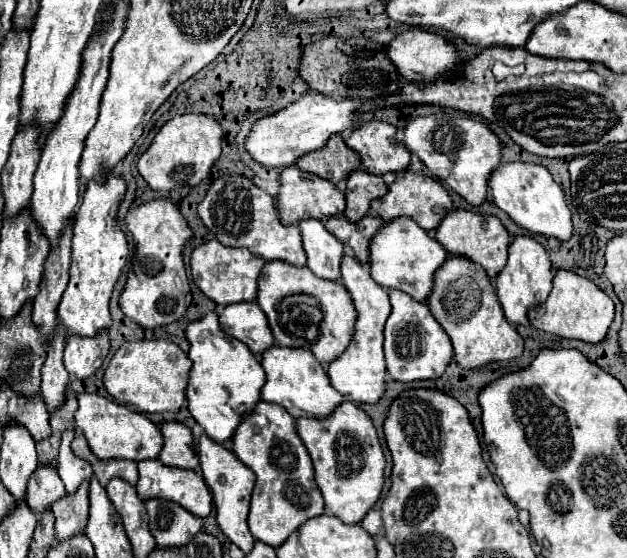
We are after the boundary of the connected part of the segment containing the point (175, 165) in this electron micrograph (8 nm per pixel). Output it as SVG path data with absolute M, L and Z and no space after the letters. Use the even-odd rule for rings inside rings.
M186 113L176 115L162 125L152 145L138 161L138 171L146 179L146 183L156 191L176 191L184 187L194 187L208 179L214 161L222 153L224 131L216 117L204 113Z

